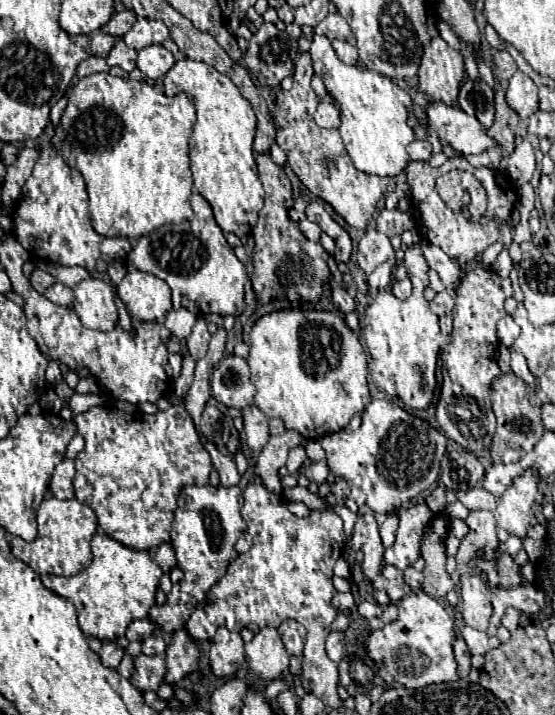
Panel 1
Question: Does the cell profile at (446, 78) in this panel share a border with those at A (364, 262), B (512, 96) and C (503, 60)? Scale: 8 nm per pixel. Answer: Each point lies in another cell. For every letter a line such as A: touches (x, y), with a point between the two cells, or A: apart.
A: apart
B: apart
C: apart

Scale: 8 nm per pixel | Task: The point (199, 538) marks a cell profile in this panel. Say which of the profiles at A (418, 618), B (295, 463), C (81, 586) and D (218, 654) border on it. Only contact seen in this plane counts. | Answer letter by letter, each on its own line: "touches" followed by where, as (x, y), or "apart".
A: apart
B: apart
C: touches (150, 609)
D: apart

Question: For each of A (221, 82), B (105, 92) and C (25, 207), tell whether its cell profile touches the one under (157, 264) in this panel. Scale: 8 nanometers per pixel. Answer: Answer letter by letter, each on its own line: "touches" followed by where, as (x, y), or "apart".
A: touches (212, 211)
B: touches (173, 223)
C: touches (129, 252)

